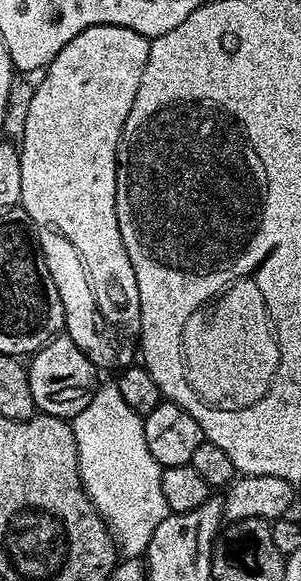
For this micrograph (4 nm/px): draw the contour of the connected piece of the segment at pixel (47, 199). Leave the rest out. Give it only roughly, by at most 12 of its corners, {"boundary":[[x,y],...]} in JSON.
{"boundary":[[91,25],[22,118],[20,205],[93,365],[140,343],[116,149],[149,38]]}

